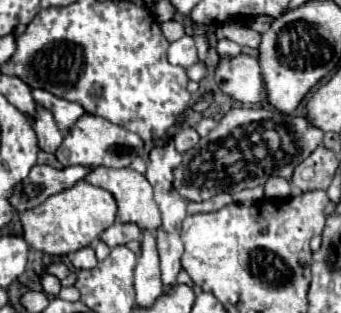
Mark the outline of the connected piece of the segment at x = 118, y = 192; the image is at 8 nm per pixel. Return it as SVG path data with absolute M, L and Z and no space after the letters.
M97 166L93 168L87 178L85 178L89 184L93 186L99 186L107 192L113 194L117 206L119 206L119 220L121 222L131 222L131 224L137 224L141 226L141 230L157 230L161 226L161 212L159 212L159 206L157 202L153 200L153 188L151 184L147 182L147 178L131 168L105 168L105 166Z

